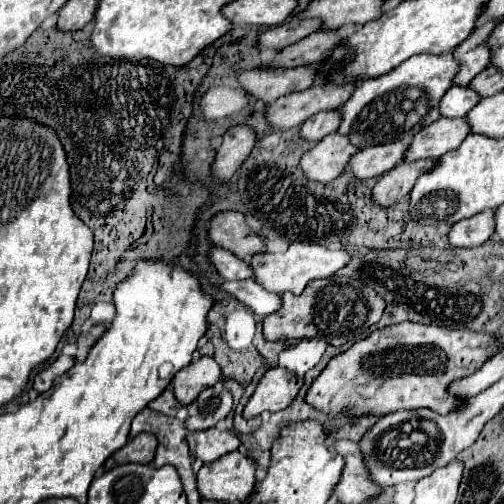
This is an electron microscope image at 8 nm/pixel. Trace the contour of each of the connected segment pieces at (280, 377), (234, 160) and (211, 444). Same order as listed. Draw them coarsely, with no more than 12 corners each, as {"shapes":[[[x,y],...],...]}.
{"shapes":[[[284,367],[260,379],[244,417],[286,409],[302,377]],[[250,125],[230,127],[216,155],[214,177],[228,181],[250,155]],[[194,431],[188,445],[194,457],[212,463],[236,451],[232,431]]]}

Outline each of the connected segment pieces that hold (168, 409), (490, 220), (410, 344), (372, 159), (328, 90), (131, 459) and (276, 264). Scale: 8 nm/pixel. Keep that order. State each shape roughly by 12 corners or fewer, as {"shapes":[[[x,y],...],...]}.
{"shapes":[[[168,387],[148,407],[176,415],[180,403],[176,401],[172,389]],[[494,209],[456,223],[452,247],[476,247],[496,231]],[[404,321],[332,357],[324,413],[456,407],[448,385],[502,345]],[[402,141],[362,149],[348,169],[360,179],[380,177],[404,159]],[[312,85],[268,107],[276,129],[338,109],[356,85]],[[140,433],[118,449],[112,459],[122,463],[152,463],[156,437]],[[292,243],[286,253],[258,253],[256,281],[300,295],[312,279],[348,265],[346,249]]]}

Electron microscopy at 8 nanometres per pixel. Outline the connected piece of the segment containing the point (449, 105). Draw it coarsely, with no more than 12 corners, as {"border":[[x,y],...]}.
{"border":[[452,85],[440,101],[442,117],[464,117],[480,95]]}

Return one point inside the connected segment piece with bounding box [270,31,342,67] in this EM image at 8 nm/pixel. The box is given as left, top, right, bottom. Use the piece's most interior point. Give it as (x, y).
(309, 50)

